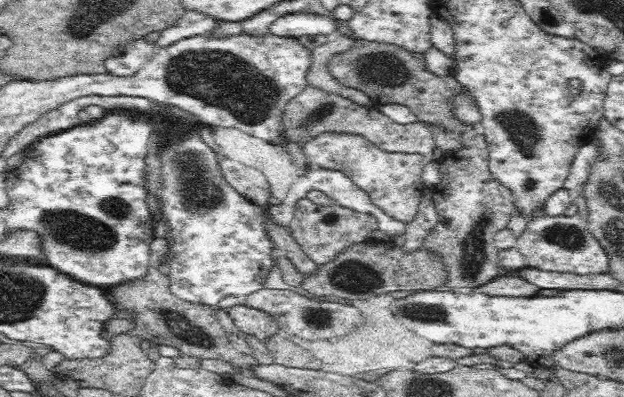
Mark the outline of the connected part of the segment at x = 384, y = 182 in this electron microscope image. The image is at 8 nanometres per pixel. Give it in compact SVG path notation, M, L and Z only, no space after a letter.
M348 135L318 136L305 144L305 151L312 167L340 170L364 189L387 215L403 223L416 216L421 190L425 187L421 174L430 156L384 152L359 136Z

